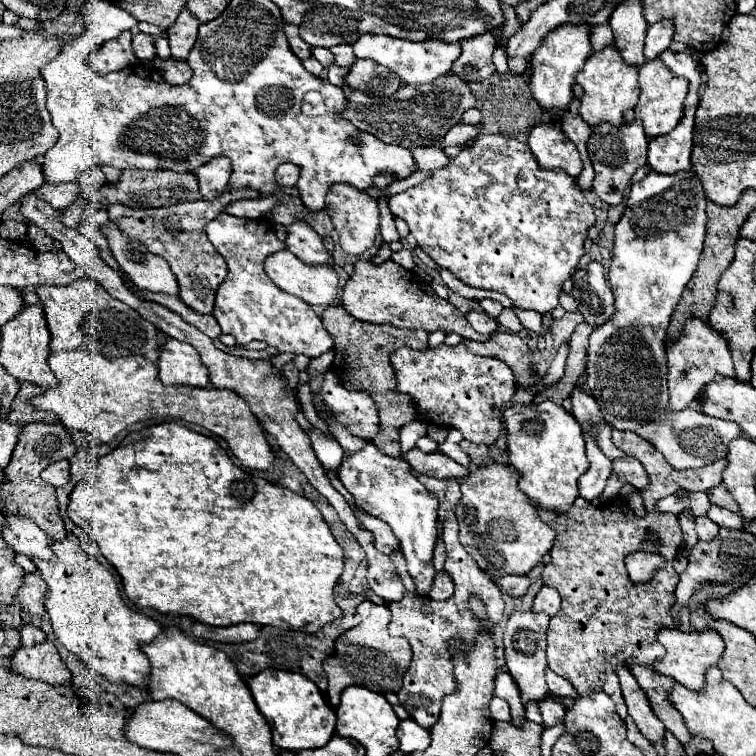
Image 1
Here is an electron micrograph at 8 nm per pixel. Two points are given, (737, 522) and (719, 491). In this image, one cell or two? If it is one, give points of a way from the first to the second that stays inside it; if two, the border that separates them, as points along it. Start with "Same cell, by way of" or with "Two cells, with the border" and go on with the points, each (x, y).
Two cells, with the border (711, 505), (719, 506), (720, 508), (725, 508), (726, 510), (730, 510), (730, 512), (740, 513)

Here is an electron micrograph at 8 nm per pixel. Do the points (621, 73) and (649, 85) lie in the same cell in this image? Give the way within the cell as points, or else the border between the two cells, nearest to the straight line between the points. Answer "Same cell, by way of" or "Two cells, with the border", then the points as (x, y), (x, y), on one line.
Two cells, with the border (624, 120), (625, 111), (632, 110), (632, 108), (636, 106), (639, 100), (639, 67)

